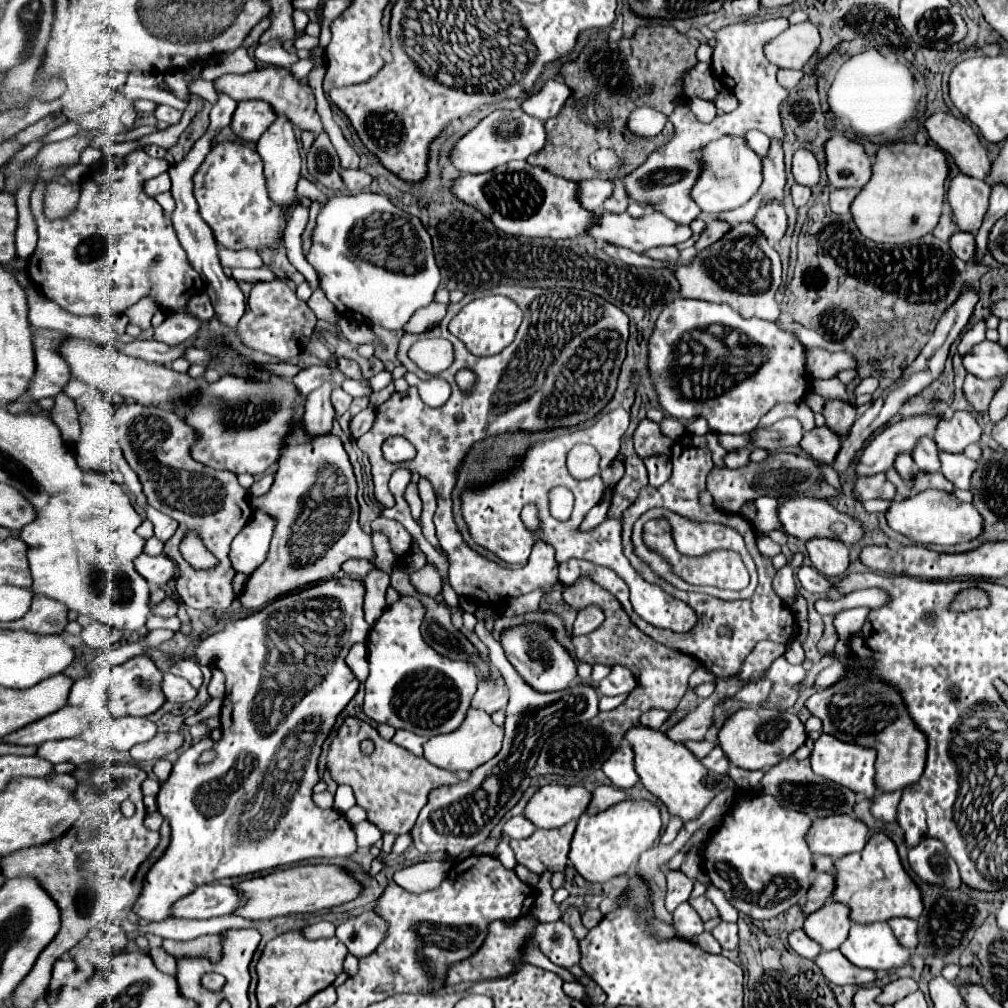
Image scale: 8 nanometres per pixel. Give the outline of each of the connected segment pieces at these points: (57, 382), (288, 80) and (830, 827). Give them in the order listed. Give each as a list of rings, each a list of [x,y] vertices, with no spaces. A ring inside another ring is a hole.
[[[39,329],[35,333],[35,339],[33,339],[33,345],[35,345],[35,377],[29,385],[29,397],[33,401],[39,401],[43,397],[55,397],[57,393],[61,393],[63,389],[63,383],[67,383],[67,379],[71,377],[69,371],[67,371],[67,363],[63,363],[63,359],[59,359],[59,355],[55,355],[55,351],[51,351],[51,339],[59,339],[59,335],[63,333],[57,333],[57,331],[45,331],[45,329]]]
[[[269,67],[269,69],[253,71],[247,75],[221,75],[215,79],[215,89],[227,93],[235,101],[249,101],[249,99],[267,101],[277,115],[287,117],[301,131],[313,131],[313,133],[325,131],[323,123],[317,115],[313,91],[309,89],[309,85],[299,85],[299,81],[283,67]]]
[[[833,815],[815,819],[809,827],[805,841],[815,855],[829,855],[833,859],[857,853],[865,847],[871,831],[859,819],[849,815]]]

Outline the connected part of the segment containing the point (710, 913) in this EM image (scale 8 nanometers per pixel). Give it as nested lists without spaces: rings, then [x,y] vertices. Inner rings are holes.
[[[701,895],[701,897],[697,897],[697,899],[689,899],[689,905],[699,913],[699,917],[701,917],[703,921],[707,921],[707,919],[711,919],[711,917],[717,917],[715,905],[713,905],[705,895]]]

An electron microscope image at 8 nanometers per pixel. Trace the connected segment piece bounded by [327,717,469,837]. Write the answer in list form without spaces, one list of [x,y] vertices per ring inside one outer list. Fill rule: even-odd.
[[[345,717],[341,723],[341,729],[337,731],[337,737],[331,741],[329,753],[327,753],[327,769],[331,773],[331,779],[337,785],[349,785],[355,793],[355,801],[359,807],[367,811],[367,821],[371,821],[383,835],[407,835],[415,819],[421,811],[421,807],[427,803],[427,795],[431,789],[439,785],[451,785],[459,783],[469,777],[467,771],[445,771],[435,765],[431,765],[423,757],[415,757],[407,749],[385,741],[377,729],[373,729],[367,721],[361,721],[357,717]],[[363,739],[371,739],[375,743],[373,755],[363,755],[359,749],[359,743]]]

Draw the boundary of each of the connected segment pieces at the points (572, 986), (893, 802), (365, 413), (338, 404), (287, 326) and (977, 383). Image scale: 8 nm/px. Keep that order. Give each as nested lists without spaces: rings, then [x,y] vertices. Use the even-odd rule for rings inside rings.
[[[579,980],[573,982],[563,983],[563,991],[571,997],[571,999],[577,999],[577,1001],[583,1001],[585,999],[585,987],[579,983]]]
[[[893,791],[893,793],[881,793],[873,799],[871,803],[871,815],[875,819],[881,819],[885,823],[895,821],[895,813],[897,813],[897,803],[901,799],[901,791]]]
[[[373,407],[363,409],[363,411],[357,413],[357,415],[353,417],[353,421],[349,423],[349,427],[351,427],[351,435],[357,439],[357,435],[367,433],[367,431],[371,429],[373,421],[375,421],[375,409],[373,409]]]
[[[335,387],[335,389],[331,391],[331,403],[333,403],[337,415],[343,415],[343,413],[349,409],[351,399],[353,399],[353,397],[351,397],[349,393],[345,393],[341,387]]]
[[[275,279],[275,281],[257,281],[251,287],[249,293],[249,307],[245,315],[241,317],[237,331],[239,339],[245,347],[253,351],[267,353],[279,361],[289,361],[297,357],[313,339],[317,317],[309,309],[305,301],[301,301],[295,291],[287,287],[287,283]]]
[[[969,373],[963,383],[963,391],[965,391],[969,403],[977,411],[985,411],[989,407],[989,401],[991,401],[993,393],[997,391],[997,387],[999,387],[999,379],[979,379]]]

